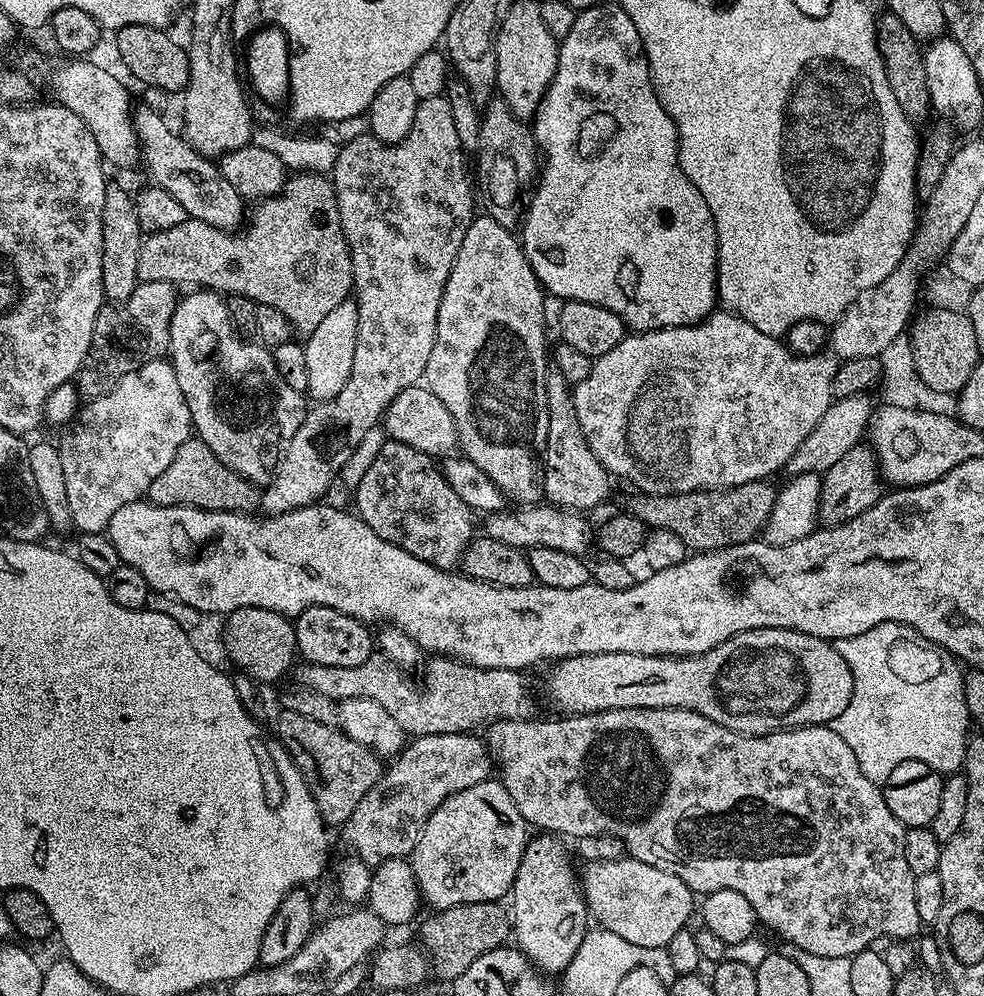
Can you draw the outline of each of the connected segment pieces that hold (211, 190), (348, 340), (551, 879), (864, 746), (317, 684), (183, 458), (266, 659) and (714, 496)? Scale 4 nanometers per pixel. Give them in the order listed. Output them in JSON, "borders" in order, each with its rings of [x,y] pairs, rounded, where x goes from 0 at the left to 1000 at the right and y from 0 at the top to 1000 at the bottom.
{"borders":[[[[145,106],[139,107],[136,112],[136,123],[140,130],[140,140],[144,146],[144,169],[150,172],[150,177],[154,180],[151,182],[158,188],[169,191],[169,195],[174,195],[185,207],[185,211],[189,211],[192,219],[201,223],[209,223],[227,233],[241,232],[250,221],[249,199],[224,175],[221,166],[212,158],[197,152],[186,136],[180,130],[178,133],[167,119],[168,117],[164,113]]],[[[361,300],[349,301],[339,307],[331,318],[327,319],[322,330],[310,340],[309,356],[311,360],[312,397],[319,404],[329,405],[338,402],[348,394],[356,380],[356,370],[360,363],[363,346],[364,309]]],[[[561,837],[542,838],[518,897],[518,924],[522,929],[523,947],[553,978],[569,978],[583,962],[592,940],[600,933],[600,917],[593,907],[593,897],[587,891],[587,876],[581,872],[581,863],[572,845]]],[[[913,624],[893,627],[888,629],[888,633],[880,633],[880,637],[872,637],[868,641],[851,643],[849,644],[849,649],[850,655],[856,657],[856,661],[860,661],[860,669],[864,669],[866,674],[868,697],[866,698],[864,709],[860,709],[860,713],[856,713],[856,717],[852,717],[852,721],[847,723],[843,729],[852,737],[852,741],[856,741],[856,745],[860,745],[860,749],[864,749],[864,753],[868,753],[868,761],[872,761],[872,769],[876,773],[876,777],[880,777],[880,781],[884,781],[889,787],[897,788],[898,784],[904,781],[904,773],[909,773],[909,769],[917,769],[917,765],[925,765],[926,763],[941,765],[941,769],[945,769],[956,777],[972,777],[979,772],[980,760],[982,758],[982,738],[980,739],[980,723],[982,727],[980,675],[966,655],[961,655],[959,652],[951,650],[945,644],[937,642],[925,629],[914,627]]],[[[388,657],[377,658],[364,669],[318,667],[310,670],[308,686],[340,705],[356,701],[376,701],[384,705],[384,709],[390,710],[392,717],[396,717],[396,721],[400,721],[400,725],[404,725],[411,736],[419,741],[437,737],[479,736],[487,727],[494,729],[501,723],[540,723],[546,718],[545,703],[541,700],[541,691],[537,688],[537,683],[533,680],[536,678],[532,674],[523,671],[487,671],[481,667],[474,667],[471,663],[446,657],[440,658],[436,663],[439,664],[435,668],[430,668],[431,684],[428,685],[427,691],[423,687],[418,687],[415,684],[418,682],[408,675],[407,670]]],[[[193,440],[181,448],[181,456],[173,463],[173,468],[152,484],[149,501],[161,508],[189,508],[208,510],[218,514],[259,515],[264,509],[265,491],[256,486],[246,476],[234,472],[227,466],[222,456],[209,448],[202,440]]],[[[243,610],[231,615],[228,622],[228,655],[241,667],[243,674],[253,679],[261,685],[269,688],[276,687],[279,683],[285,683],[293,675],[293,670],[297,667],[297,662],[302,662],[303,654],[300,643],[301,628],[292,618],[278,612],[269,610]]],[[[775,481],[758,484],[749,490],[712,490],[710,494],[686,498],[646,496],[636,510],[653,526],[658,526],[660,531],[672,530],[681,532],[681,536],[689,536],[689,540],[693,540],[695,547],[704,555],[731,554],[734,550],[769,541],[775,535],[783,520],[783,512],[789,503],[790,493],[790,487]]]]}

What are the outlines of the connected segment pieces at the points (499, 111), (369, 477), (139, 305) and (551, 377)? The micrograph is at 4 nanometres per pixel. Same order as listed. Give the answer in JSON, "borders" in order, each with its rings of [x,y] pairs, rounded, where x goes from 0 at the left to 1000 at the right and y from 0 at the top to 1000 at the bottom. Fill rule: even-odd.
{"borders":[[[[511,98],[495,101],[488,117],[488,138],[482,150],[484,165],[488,168],[486,193],[492,196],[495,216],[510,227],[523,230],[530,221],[530,201],[528,192],[542,184],[547,173],[547,150],[542,130],[534,121],[525,118],[514,106]],[[541,181],[541,182],[540,182]]],[[[394,440],[376,470],[372,472],[372,476],[369,476],[368,482],[360,489],[360,496],[362,496],[362,507],[360,507],[362,517],[368,520],[368,524],[372,524],[372,528],[376,528],[376,532],[380,532],[380,536],[384,536],[384,540],[392,540],[392,544],[413,552],[413,556],[421,556],[421,560],[429,560],[429,564],[437,564],[442,570],[462,571],[468,565],[472,553],[476,551],[476,545],[482,541],[482,533],[480,534],[481,511],[476,510],[474,504],[470,504],[470,500],[465,500],[465,496],[461,496],[461,488],[457,488],[457,484],[451,479],[448,467],[432,454],[421,452],[421,448],[413,448],[409,444]]],[[[143,283],[132,299],[107,304],[96,323],[96,335],[85,365],[75,379],[80,397],[105,398],[128,376],[148,367],[148,363],[168,360],[173,353],[173,323],[181,300],[180,286],[173,283]]],[[[564,371],[558,372],[555,388],[555,404],[557,405],[557,427],[555,428],[555,448],[551,459],[551,498],[556,505],[578,512],[598,512],[593,510],[606,510],[618,498],[618,493],[624,487],[623,479],[619,478],[618,471],[608,464],[604,452],[596,444],[591,436],[591,428],[587,428],[587,416],[583,412],[581,403],[581,390],[571,376]]]]}

